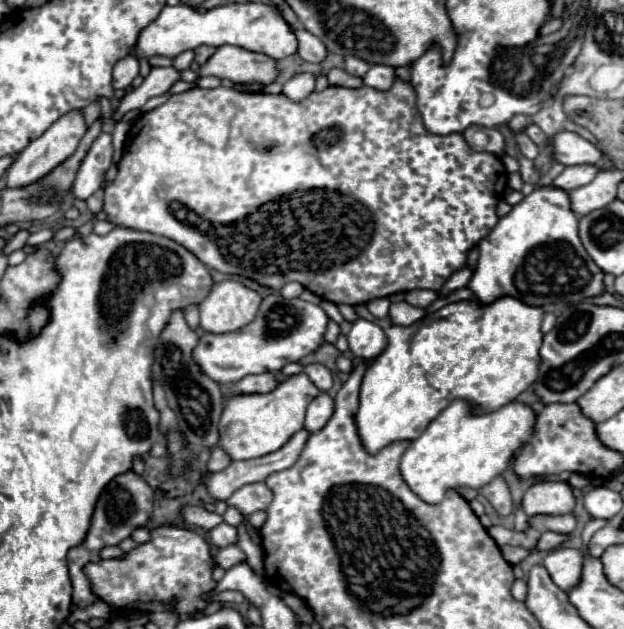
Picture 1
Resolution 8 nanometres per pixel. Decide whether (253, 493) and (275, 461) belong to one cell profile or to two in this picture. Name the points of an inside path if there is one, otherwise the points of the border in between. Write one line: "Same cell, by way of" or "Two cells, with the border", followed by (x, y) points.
Two cells, with the border (226, 501), (239, 488), (247, 484), (264, 482)

